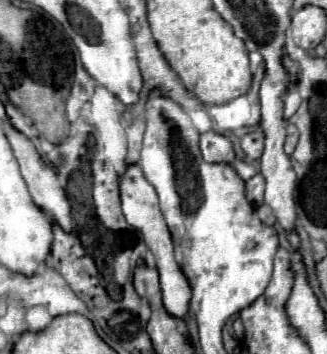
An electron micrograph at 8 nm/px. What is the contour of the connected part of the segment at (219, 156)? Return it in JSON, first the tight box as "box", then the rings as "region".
{"box":[199,132,235,162],"region":[[[203,132],[199,148],[205,162],[233,162],[235,158],[231,140],[217,132]]]}

